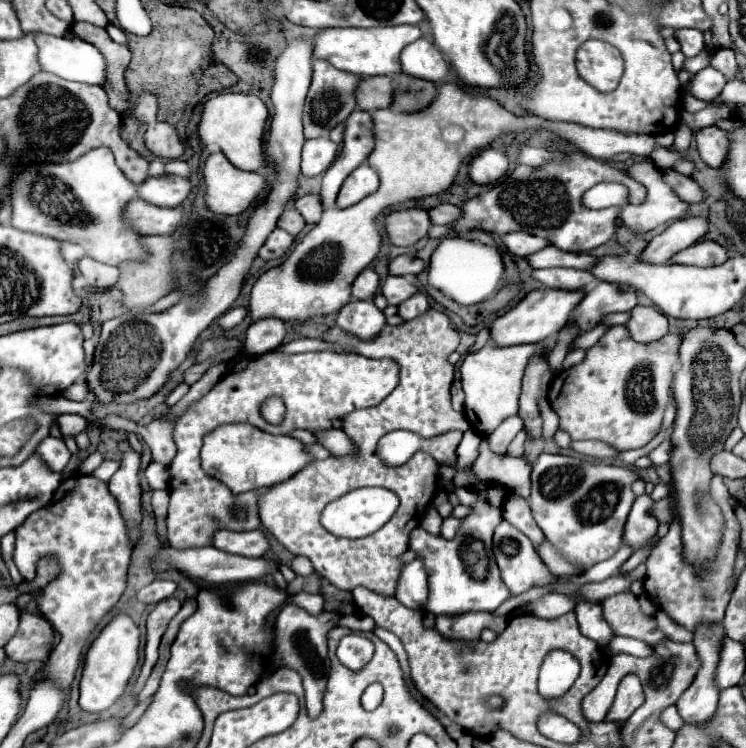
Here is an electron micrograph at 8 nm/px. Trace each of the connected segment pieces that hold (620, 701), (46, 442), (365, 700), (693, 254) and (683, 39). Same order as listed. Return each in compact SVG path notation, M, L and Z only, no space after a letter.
M626 676L616 692L614 704L606 714L608 722L624 722L630 718L630 714L644 704L644 692L640 686L640 680L636 676Z
M46 436L46 438L38 444L36 452L44 458L44 462L46 462L54 472L62 472L62 468L64 468L64 466L68 464L68 460L70 460L70 452L68 452L64 440L62 440L62 438L54 438L54 436Z
M370 684L364 694L362 694L362 708L364 710L374 710L382 702L382 686L380 684Z
M702 240L692 244L690 248L682 250L680 254L674 254L670 258L670 264L682 264L682 266L718 266L726 260L726 250L724 246L710 242L710 240Z
M680 28L674 32L674 38L680 42L680 50L686 58L692 58L704 50L704 38L702 38L700 30Z

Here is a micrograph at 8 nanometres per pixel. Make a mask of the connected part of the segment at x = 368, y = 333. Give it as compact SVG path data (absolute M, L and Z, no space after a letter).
M354 300L354 302L348 302L338 312L336 324L342 330L368 340L368 338L378 334L380 326L384 326L384 314L370 300L364 300L364 302Z

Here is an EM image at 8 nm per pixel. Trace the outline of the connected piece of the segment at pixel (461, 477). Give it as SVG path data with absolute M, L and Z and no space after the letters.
M470 466L456 470L452 478L456 488L468 488L478 494L478 500L470 506L470 514L462 518L462 526L454 540L444 540L434 536L424 528L414 528L410 532L410 550L422 560L428 574L428 602L426 610L434 614L460 614L468 611L494 612L506 598L510 598L508 588L500 580L500 570L492 554L492 534L502 522L502 500L506 488L496 480L478 480Z

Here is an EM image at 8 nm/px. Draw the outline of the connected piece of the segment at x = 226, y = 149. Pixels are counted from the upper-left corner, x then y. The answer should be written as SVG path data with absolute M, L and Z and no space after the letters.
M218 94L210 98L200 116L198 138L204 146L214 146L240 170L260 170L264 168L266 156L262 152L262 138L266 132L268 110L264 102L254 94Z

